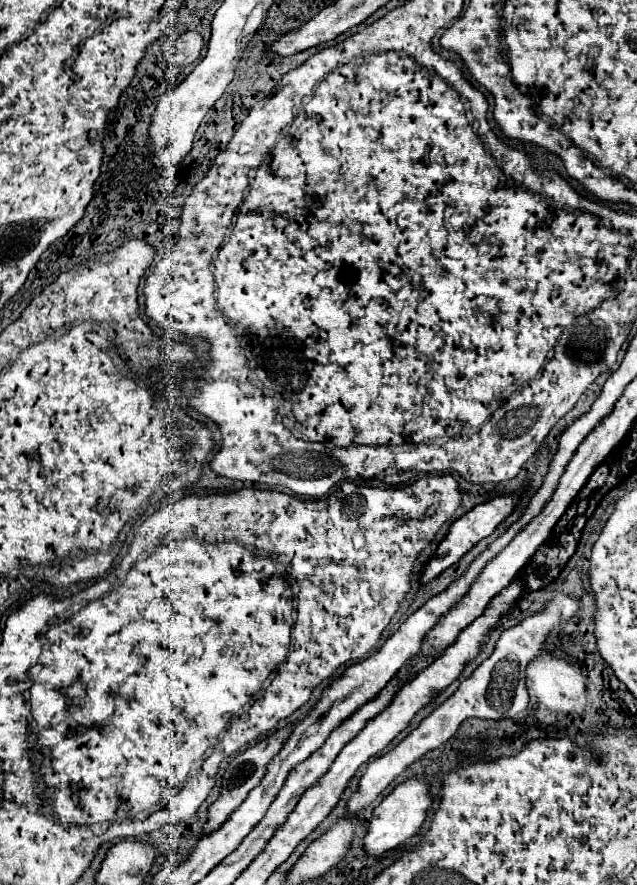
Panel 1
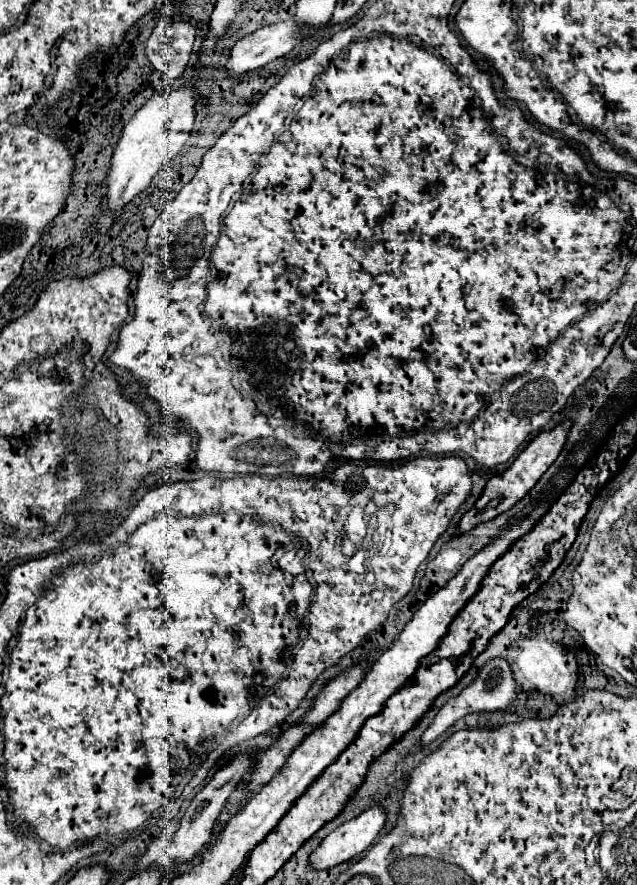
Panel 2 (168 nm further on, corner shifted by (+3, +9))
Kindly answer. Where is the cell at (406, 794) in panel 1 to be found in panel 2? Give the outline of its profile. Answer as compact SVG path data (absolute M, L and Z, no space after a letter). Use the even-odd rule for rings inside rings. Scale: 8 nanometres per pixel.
M377 805L363 811L359 817L343 823L335 833L327 835L311 855L315 869L327 869L361 855L387 823L385 807Z

